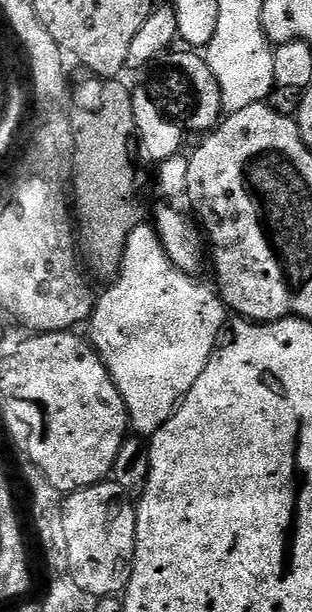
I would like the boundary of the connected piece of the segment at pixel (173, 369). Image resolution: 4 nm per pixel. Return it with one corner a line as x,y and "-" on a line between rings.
140,226
129,235
128,246
124,252
124,262
122,263
122,273
118,276
117,280
109,285
110,288
106,293
97,297
94,305
93,313
88,321
88,329
90,328
89,339
92,341
92,347
102,361
106,364
106,369
110,372
110,377
114,379
114,385
120,390
120,394
126,403
126,415
128,417
128,424
131,429
134,428
140,435
146,436
145,438
153,438
158,431
174,417
174,410
186,399
186,395
196,386
196,382
204,374
204,370
214,359
216,349
219,347
220,339
218,335
222,332
222,327
226,324
226,316
228,317
228,309
222,303
221,296
213,287
210,288
206,284
201,284
198,280
193,280
193,275
187,274
181,268
170,261
170,255
164,250
162,239
158,237
157,231
153,227
146,228

